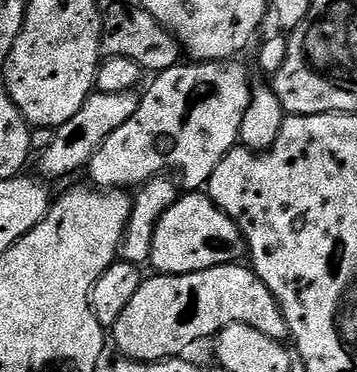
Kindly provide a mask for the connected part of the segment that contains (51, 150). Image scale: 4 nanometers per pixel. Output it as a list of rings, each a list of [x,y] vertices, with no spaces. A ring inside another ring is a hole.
[[[96,91],[89,95],[88,100],[82,105],[82,109],[78,109],[78,113],[74,113],[74,117],[70,117],[70,121],[66,121],[62,126],[53,130],[52,140],[47,149],[39,152],[41,171],[39,174],[48,180],[60,179],[63,175],[72,175],[75,171],[83,172],[91,163],[92,158],[96,156],[96,150],[106,141],[106,137],[110,137],[110,133],[114,133],[114,129],[118,129],[118,125],[130,121],[130,117],[134,117],[134,113],[138,113],[139,104],[140,95],[136,91],[126,93]]]

